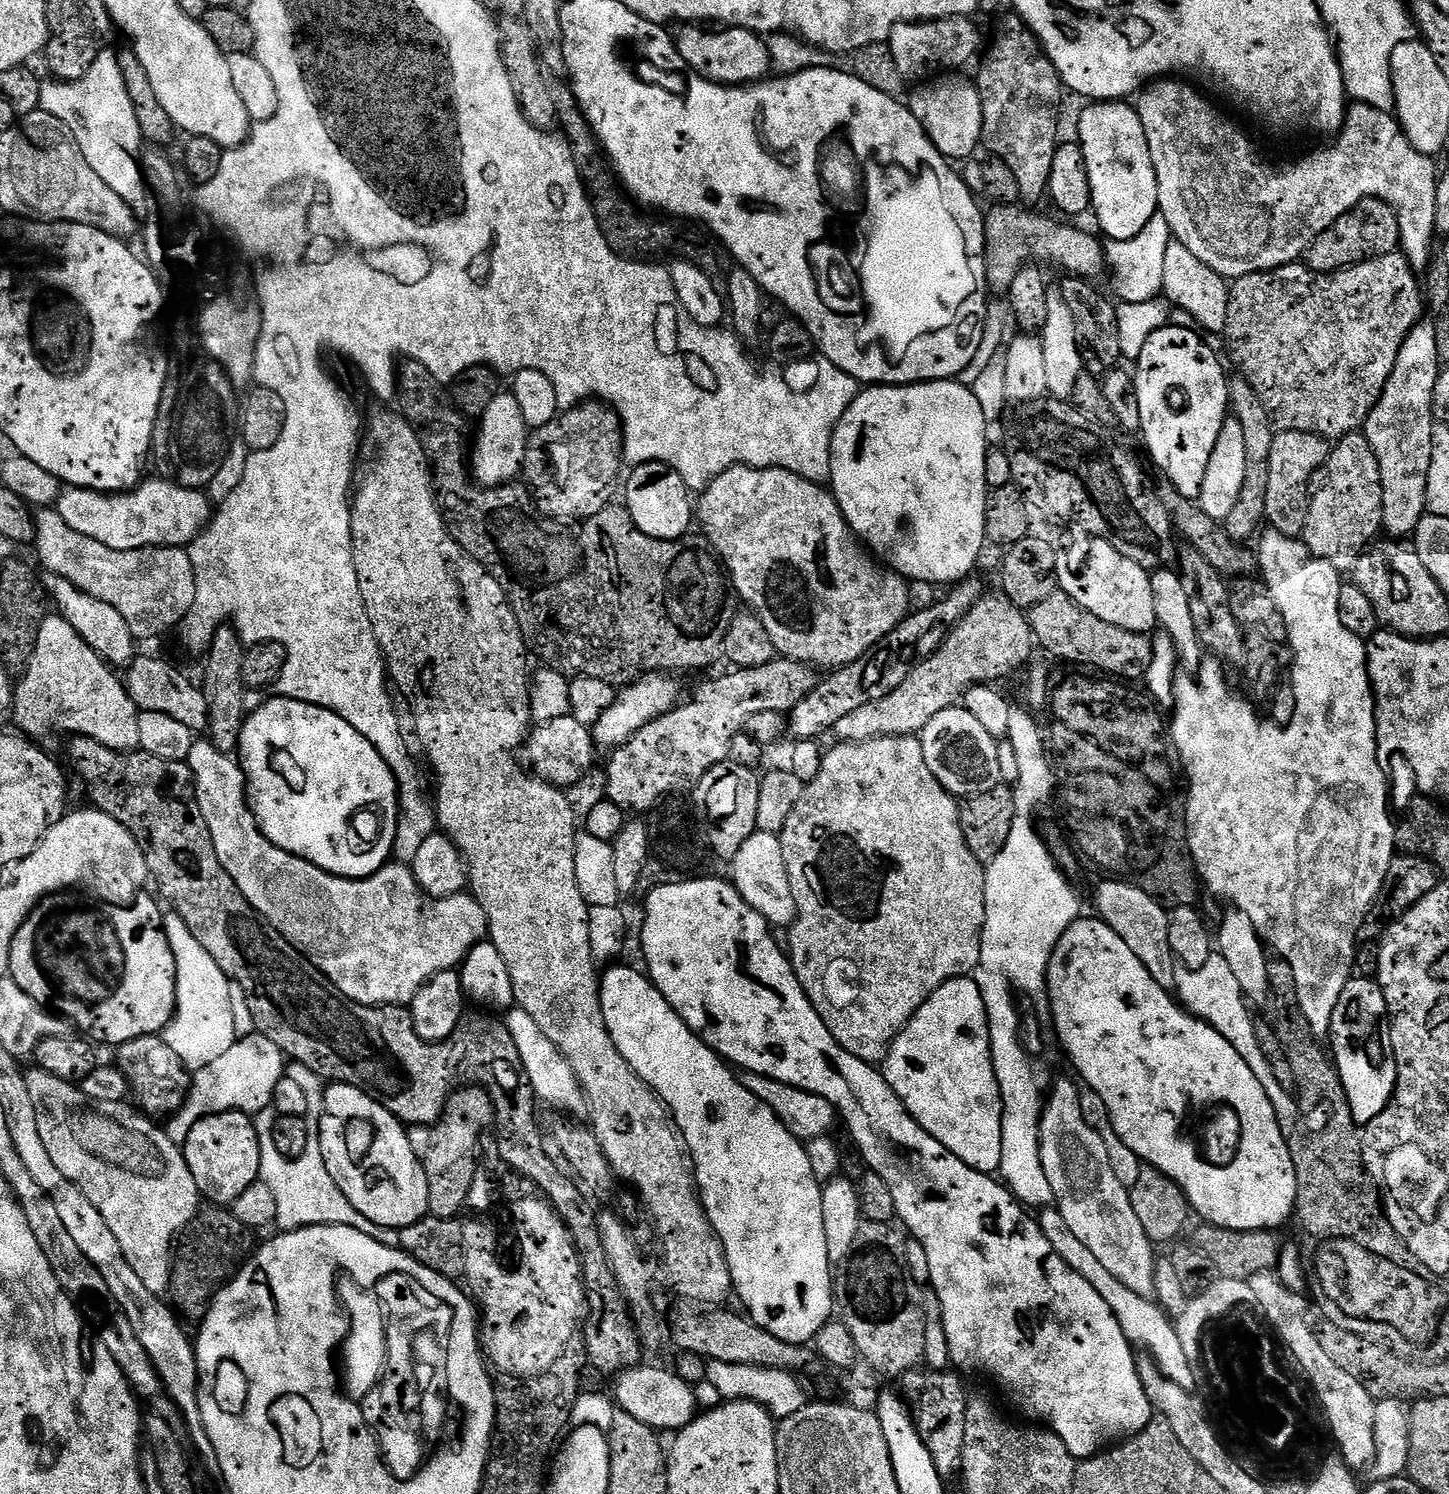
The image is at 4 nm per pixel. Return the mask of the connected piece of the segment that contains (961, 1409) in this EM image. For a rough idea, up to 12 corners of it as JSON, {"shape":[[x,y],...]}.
{"shape":[[952,1370],[898,1380],[938,1474],[960,1472],[970,1396]]}

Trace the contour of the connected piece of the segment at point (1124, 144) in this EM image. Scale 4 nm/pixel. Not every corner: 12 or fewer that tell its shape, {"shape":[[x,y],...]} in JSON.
{"shape":[[1092,102],[1078,143],[1108,240],[1158,215],[1146,130],[1128,102]]}

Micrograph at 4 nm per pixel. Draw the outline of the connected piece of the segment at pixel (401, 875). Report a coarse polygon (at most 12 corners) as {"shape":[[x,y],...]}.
{"shape":[[235,755],[186,763],[218,862],[335,988],[411,1005],[487,937],[407,864],[330,874],[270,842]]}

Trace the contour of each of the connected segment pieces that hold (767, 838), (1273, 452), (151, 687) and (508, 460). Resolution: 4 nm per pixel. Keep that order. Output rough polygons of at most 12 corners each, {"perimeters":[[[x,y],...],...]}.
{"perimeters":[[[757,830],[731,883],[769,925],[796,921],[780,837]],[[1276,432],[1266,520],[1283,536],[1306,526],[1315,472],[1329,441]],[[156,656],[122,679],[140,712],[208,731],[204,689]],[[502,390],[478,417],[470,470],[497,488],[523,473],[530,435]]]}

